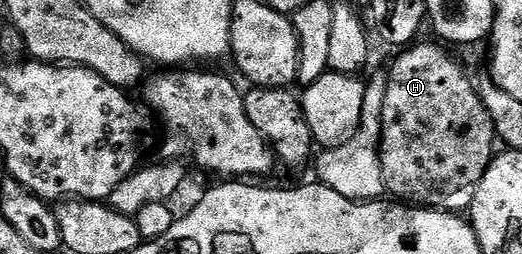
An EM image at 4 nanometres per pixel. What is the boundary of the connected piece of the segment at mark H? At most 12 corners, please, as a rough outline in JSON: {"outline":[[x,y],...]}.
{"outline":[[419,41],[387,71],[386,194],[466,212],[497,151],[476,84]]}

